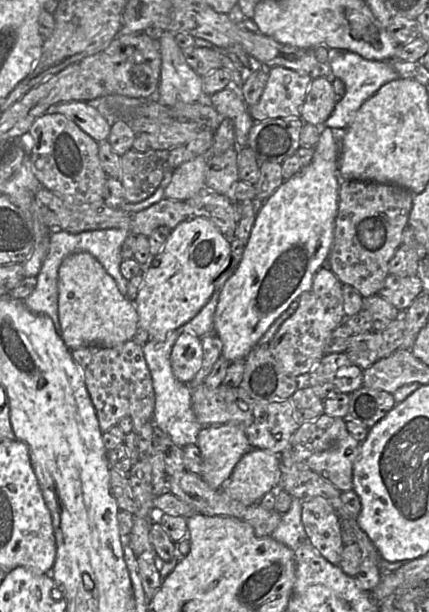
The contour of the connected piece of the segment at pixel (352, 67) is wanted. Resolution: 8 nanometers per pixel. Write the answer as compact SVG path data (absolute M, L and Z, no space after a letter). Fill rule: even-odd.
M328 47L328 51L332 52L332 58L329 61L329 65L332 70L332 78L338 78L345 84L345 95L343 98L335 104L335 108L329 118L320 127L329 127L336 130L346 130L353 122L356 113L362 106L362 104L372 97L384 84L398 79L399 75L394 68L387 61L373 61L361 57L358 54L344 51L334 50Z

